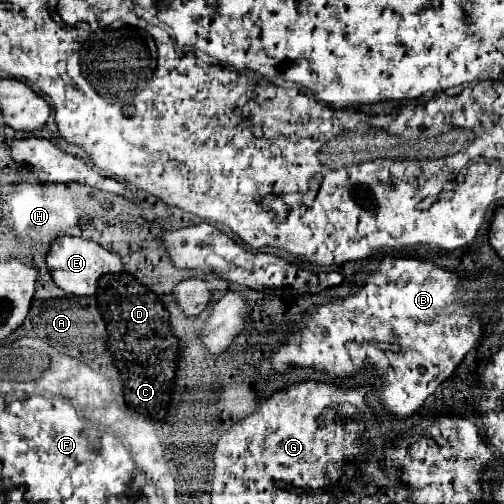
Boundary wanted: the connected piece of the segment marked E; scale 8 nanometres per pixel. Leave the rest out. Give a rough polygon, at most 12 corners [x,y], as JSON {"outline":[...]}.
{"outline":[[60,236],[46,266],[54,284],[92,296],[102,274],[124,270],[92,240]]}

